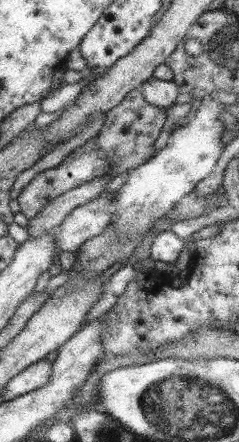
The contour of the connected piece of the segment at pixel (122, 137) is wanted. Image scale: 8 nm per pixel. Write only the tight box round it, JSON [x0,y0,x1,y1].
[20,90,166,219]

